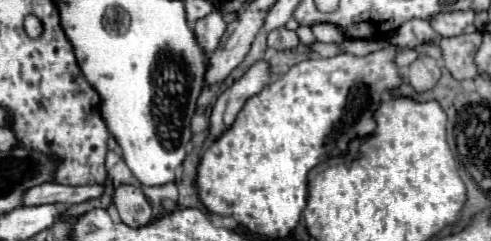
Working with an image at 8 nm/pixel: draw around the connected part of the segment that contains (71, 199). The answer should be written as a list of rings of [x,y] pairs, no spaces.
[[[42,184],[26,192],[24,204],[80,204],[94,198],[100,198],[106,192],[104,184],[86,184],[86,186],[62,186],[62,184]]]

